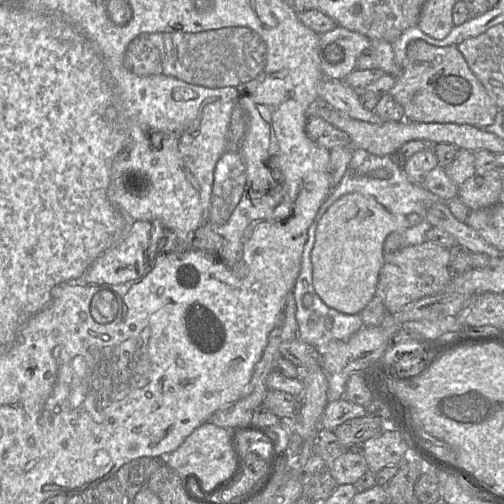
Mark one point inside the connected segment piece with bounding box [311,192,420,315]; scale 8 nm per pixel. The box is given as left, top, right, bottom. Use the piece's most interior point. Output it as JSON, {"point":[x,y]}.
{"point":[348,253]}

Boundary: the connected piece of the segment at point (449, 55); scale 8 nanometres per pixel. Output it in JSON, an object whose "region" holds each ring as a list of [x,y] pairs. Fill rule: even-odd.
{"region":[[[423,40],[411,41],[405,63],[395,78],[395,85],[389,94],[403,107],[404,117],[408,121],[485,128],[495,121],[499,111],[457,45],[437,47]]]}

